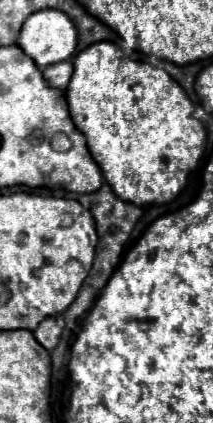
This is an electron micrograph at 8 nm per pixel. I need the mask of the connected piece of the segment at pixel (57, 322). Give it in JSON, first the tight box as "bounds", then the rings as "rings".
{"bounds":[33,314,63,350],"rings":[[[59,314],[59,316],[49,316],[49,318],[45,318],[45,320],[37,326],[37,330],[35,330],[33,334],[35,334],[35,338],[39,340],[41,346],[45,346],[47,350],[53,350],[53,348],[57,346],[57,342],[59,342],[61,332],[63,332],[63,316]]]}

